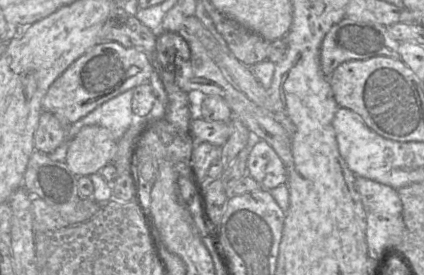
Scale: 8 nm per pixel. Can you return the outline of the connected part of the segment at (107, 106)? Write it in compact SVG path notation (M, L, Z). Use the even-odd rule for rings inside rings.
M129 89L102 103L86 116L71 124L66 139L54 151L47 154L48 157L65 162L71 141L84 126L88 125L98 125L108 129L114 140L119 141L137 117L132 111L132 96L133 89Z

